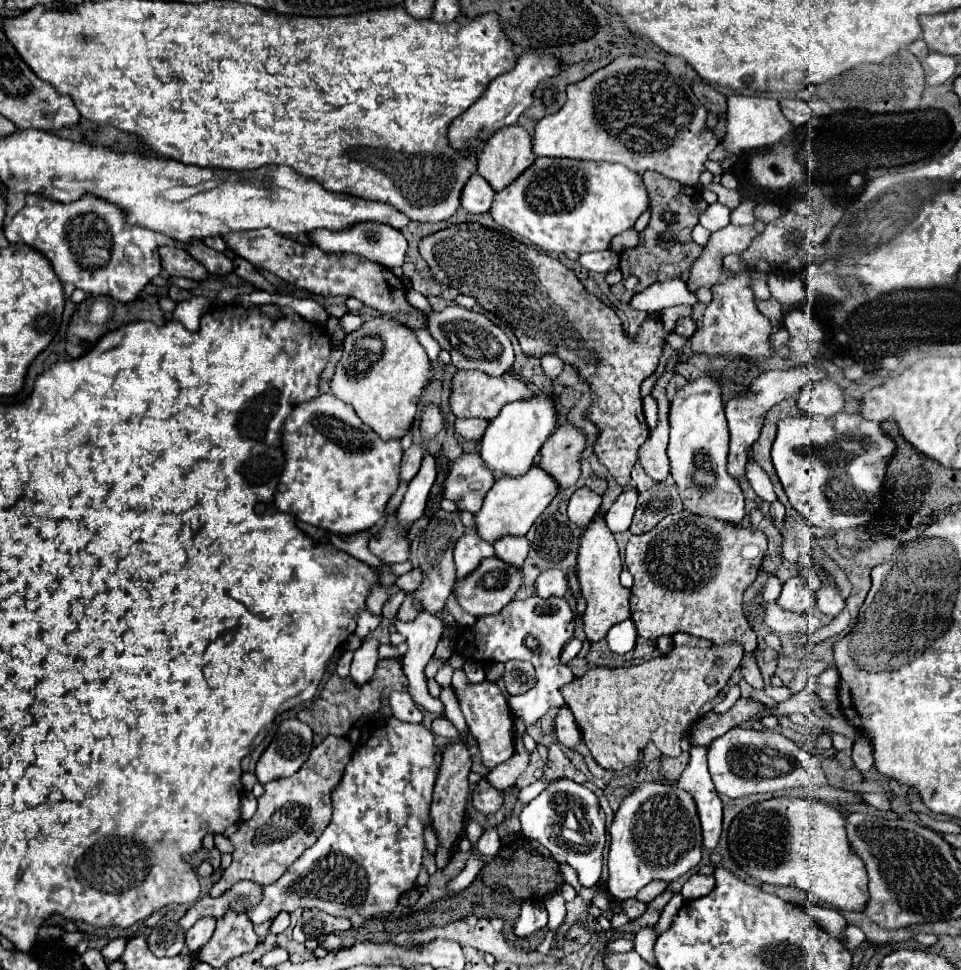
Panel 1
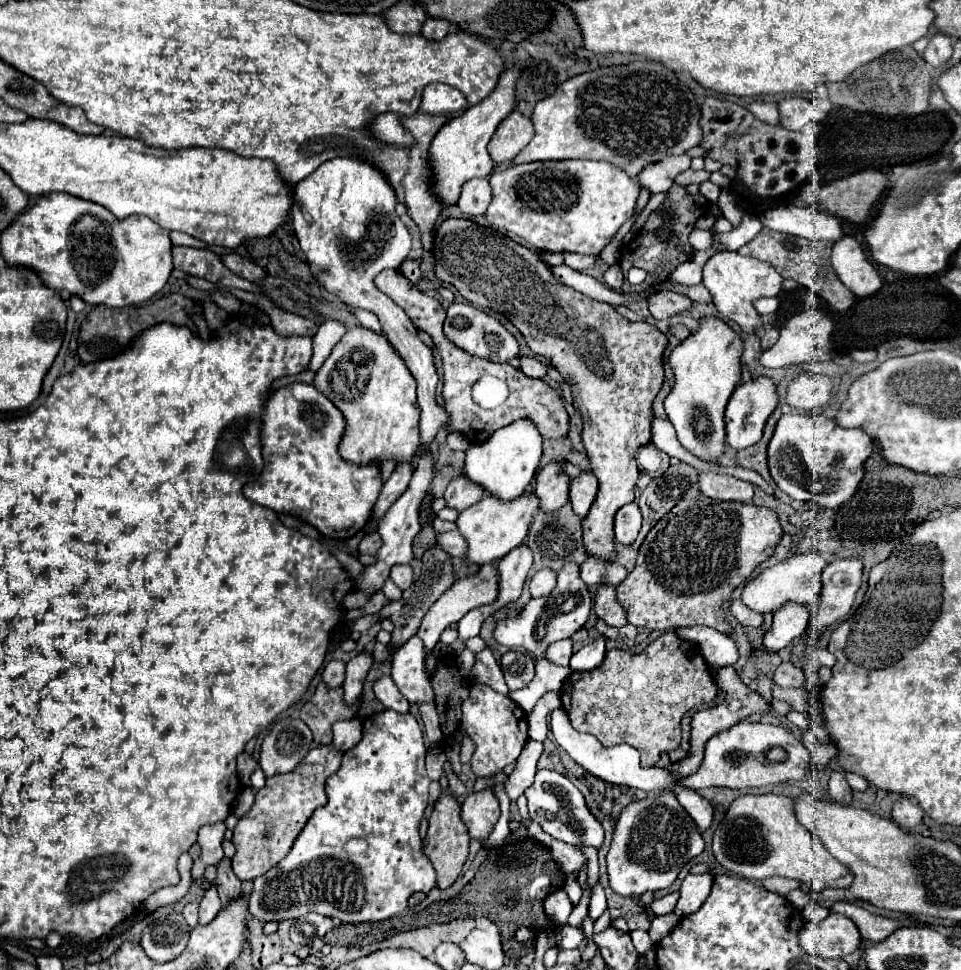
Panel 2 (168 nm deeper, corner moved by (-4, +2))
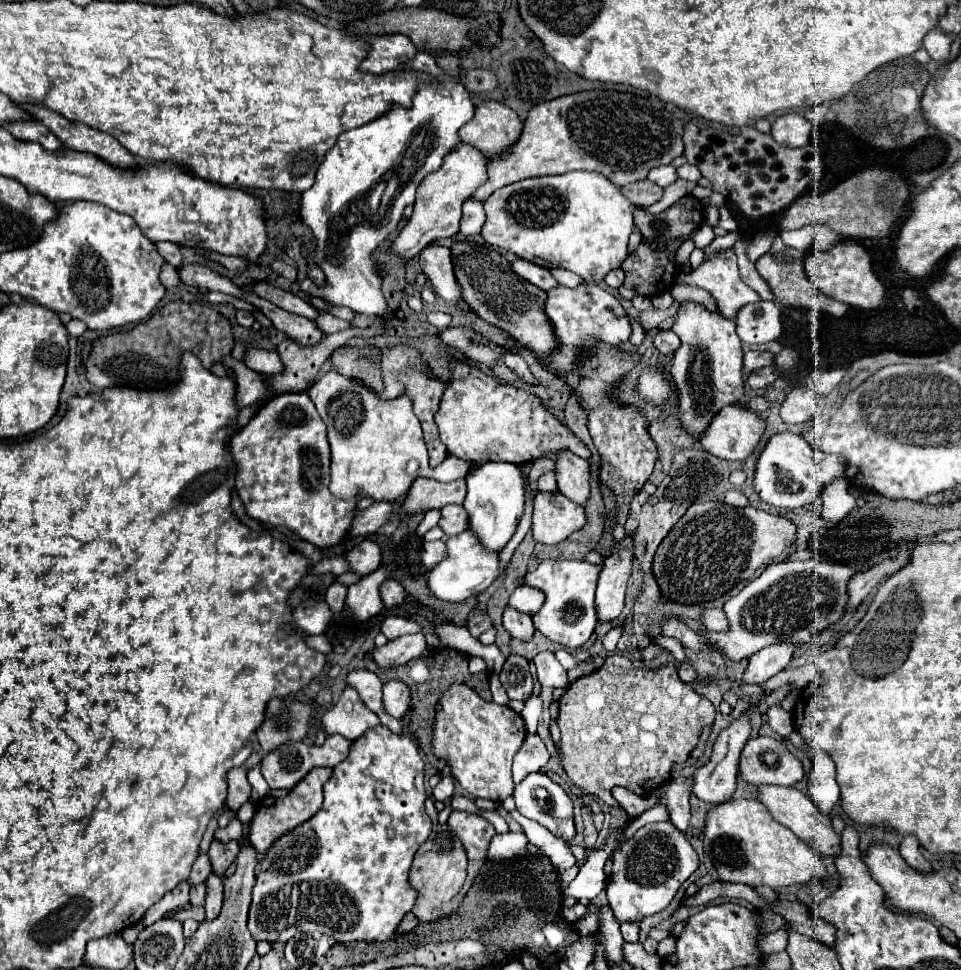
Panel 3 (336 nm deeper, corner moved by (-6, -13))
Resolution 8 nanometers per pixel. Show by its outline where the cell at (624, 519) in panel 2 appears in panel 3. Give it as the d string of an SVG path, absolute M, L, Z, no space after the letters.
M620 549L620 553L604 559L596 587L596 615L600 621L612 621L622 613L632 559L634 555L630 549Z

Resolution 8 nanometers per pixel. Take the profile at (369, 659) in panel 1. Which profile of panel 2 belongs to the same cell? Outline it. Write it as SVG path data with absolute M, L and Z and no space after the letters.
M360 652L346 664L346 680L344 680L342 688L344 688L344 700L348 704L352 704L354 700L360 698L362 686L364 686L366 674L372 668L372 662L374 662L374 658L370 652Z

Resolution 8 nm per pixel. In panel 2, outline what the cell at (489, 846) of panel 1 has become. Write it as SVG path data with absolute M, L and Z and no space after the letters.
M528 740L520 758L518 758L518 766L516 770L508 776L506 784L504 784L504 792L506 796L510 798L510 802L516 802L518 796L522 796L528 786L532 786L532 776L536 774L536 762L542 754L542 742L536 742L536 740Z

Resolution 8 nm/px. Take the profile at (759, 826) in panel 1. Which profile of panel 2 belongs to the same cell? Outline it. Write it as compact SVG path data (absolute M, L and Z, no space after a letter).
M782 794L740 796L728 808L726 818L714 832L712 850L716 860L730 872L748 880L764 880L772 876L794 878L812 884L814 892L826 888L850 888L852 872L840 864L792 812L792 798Z

